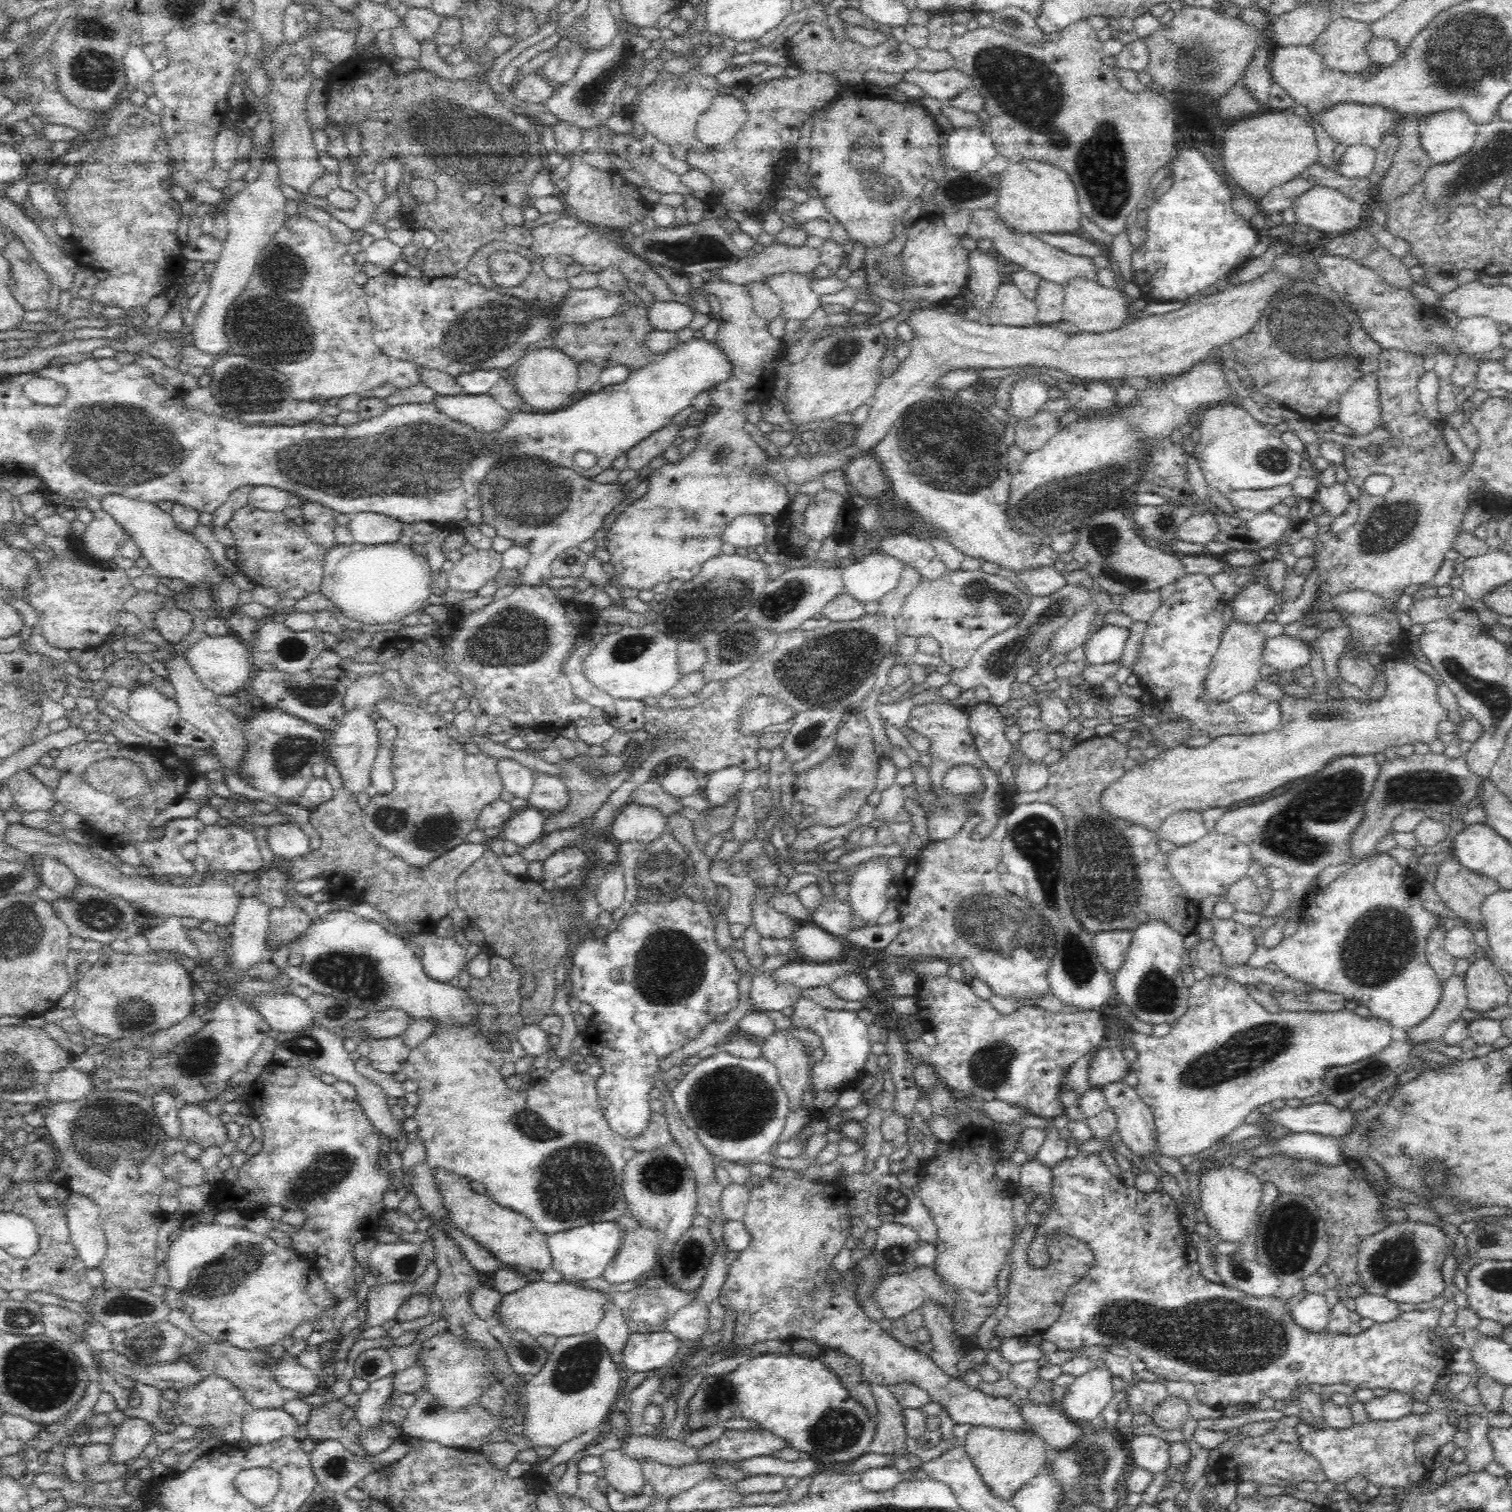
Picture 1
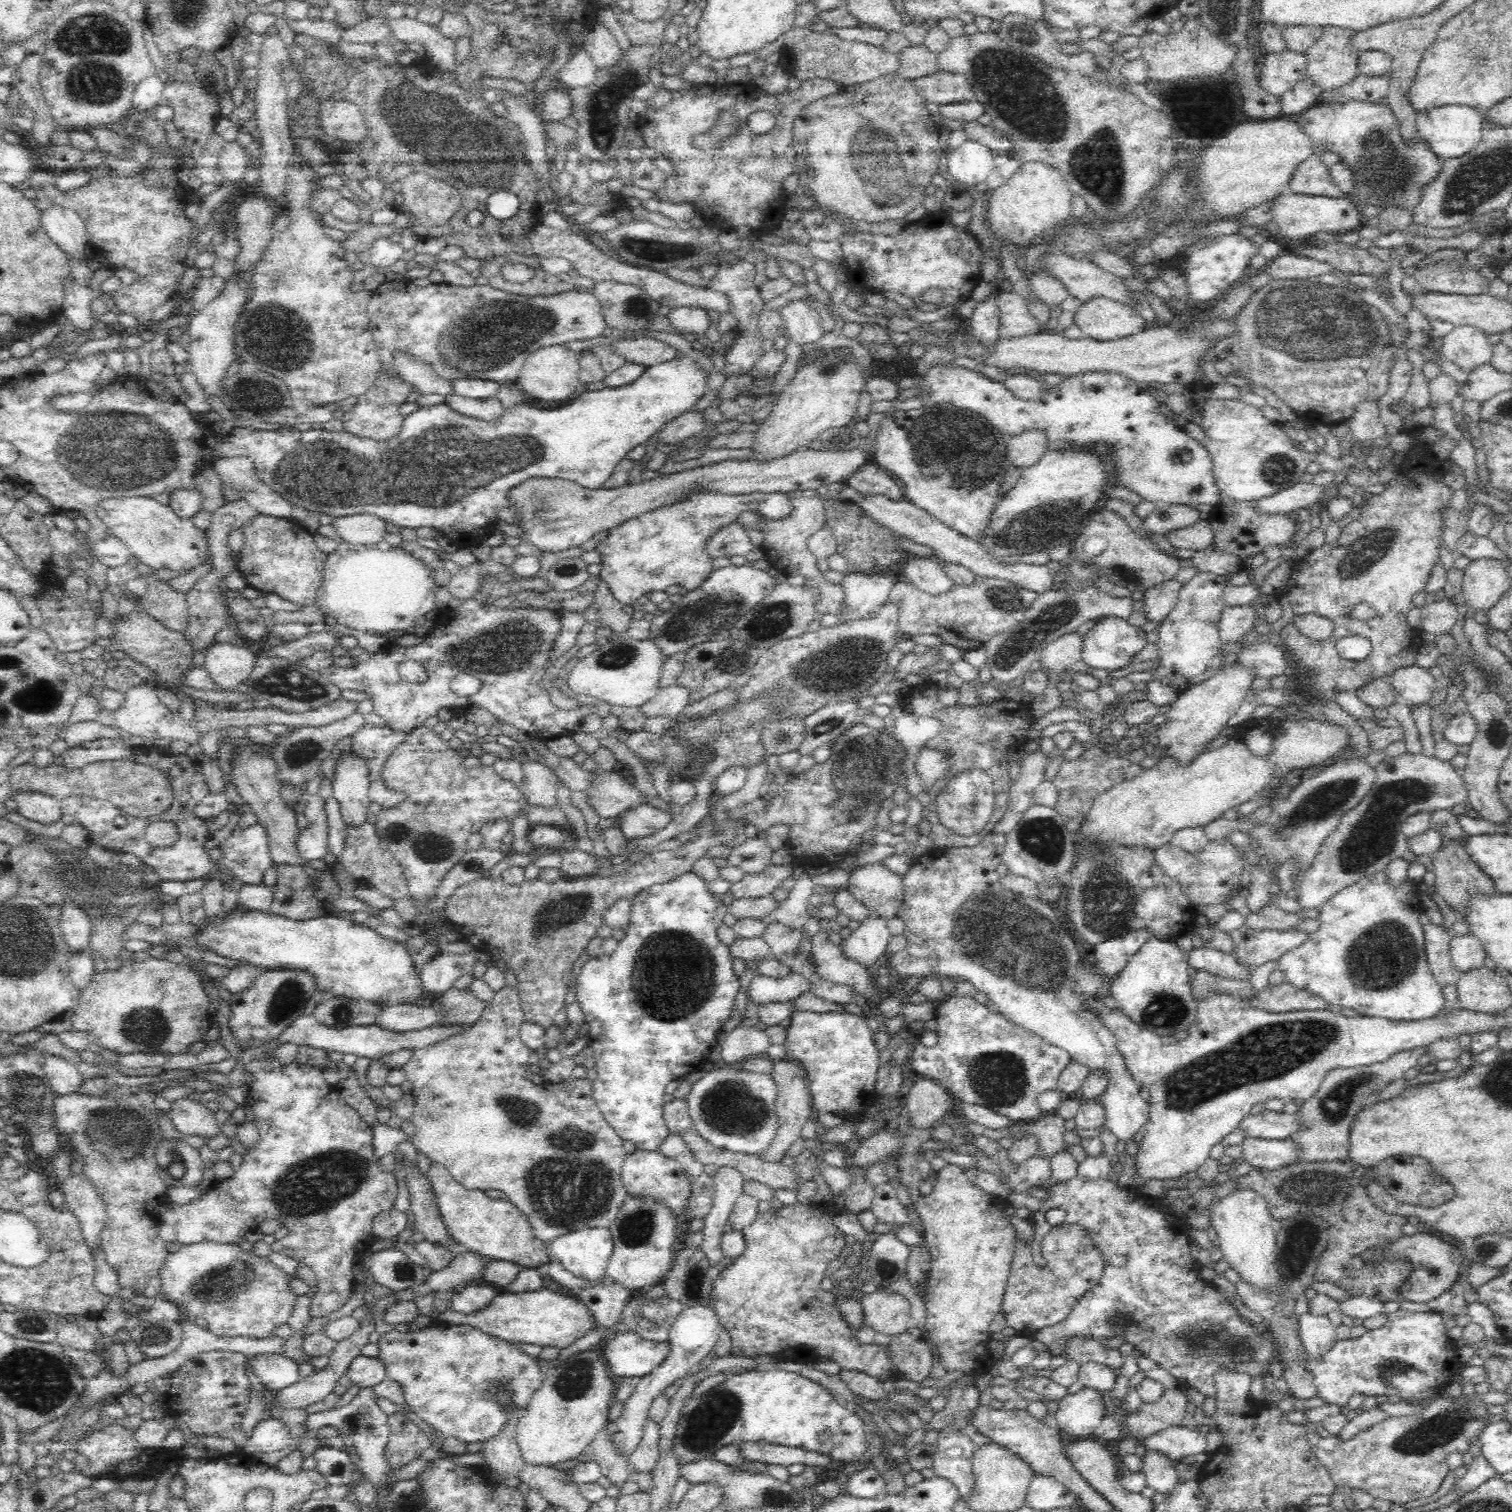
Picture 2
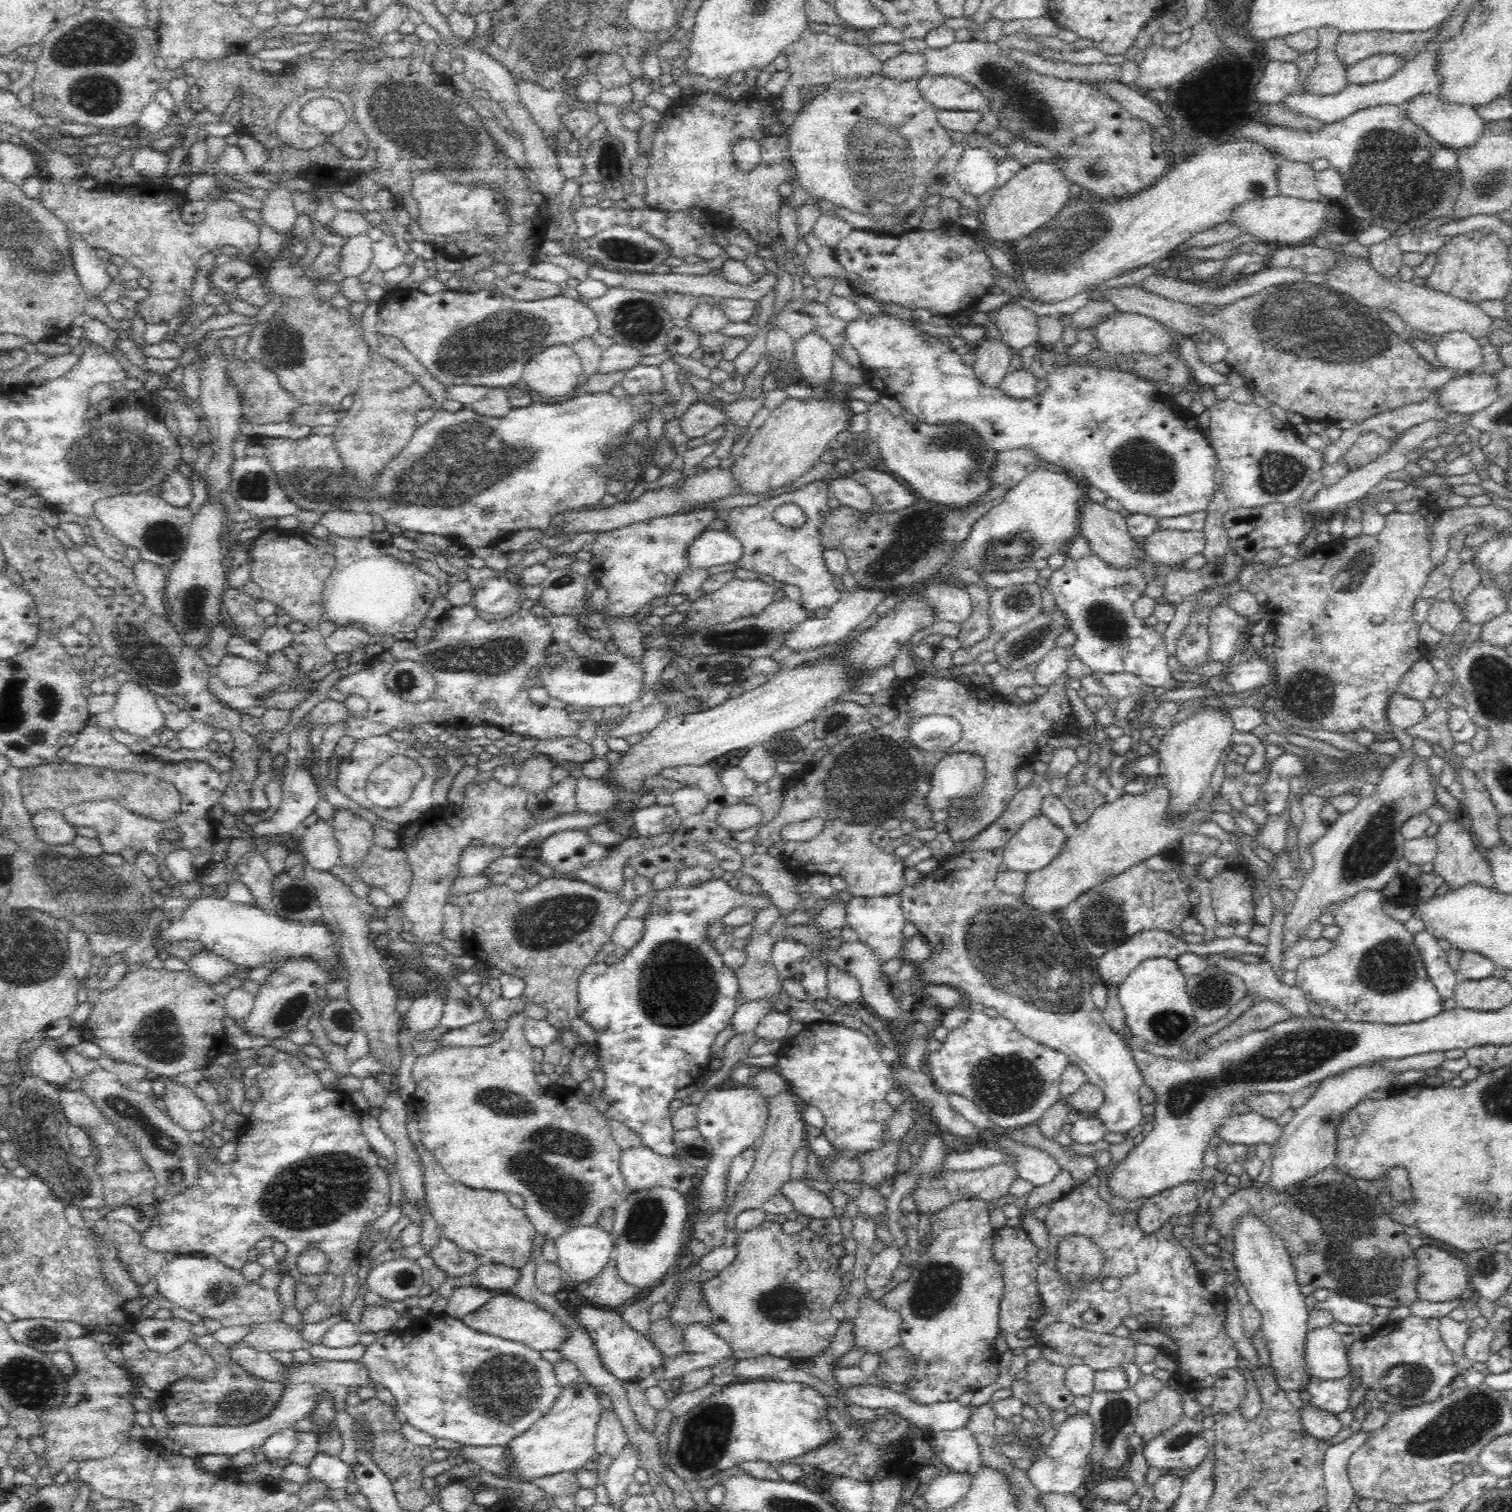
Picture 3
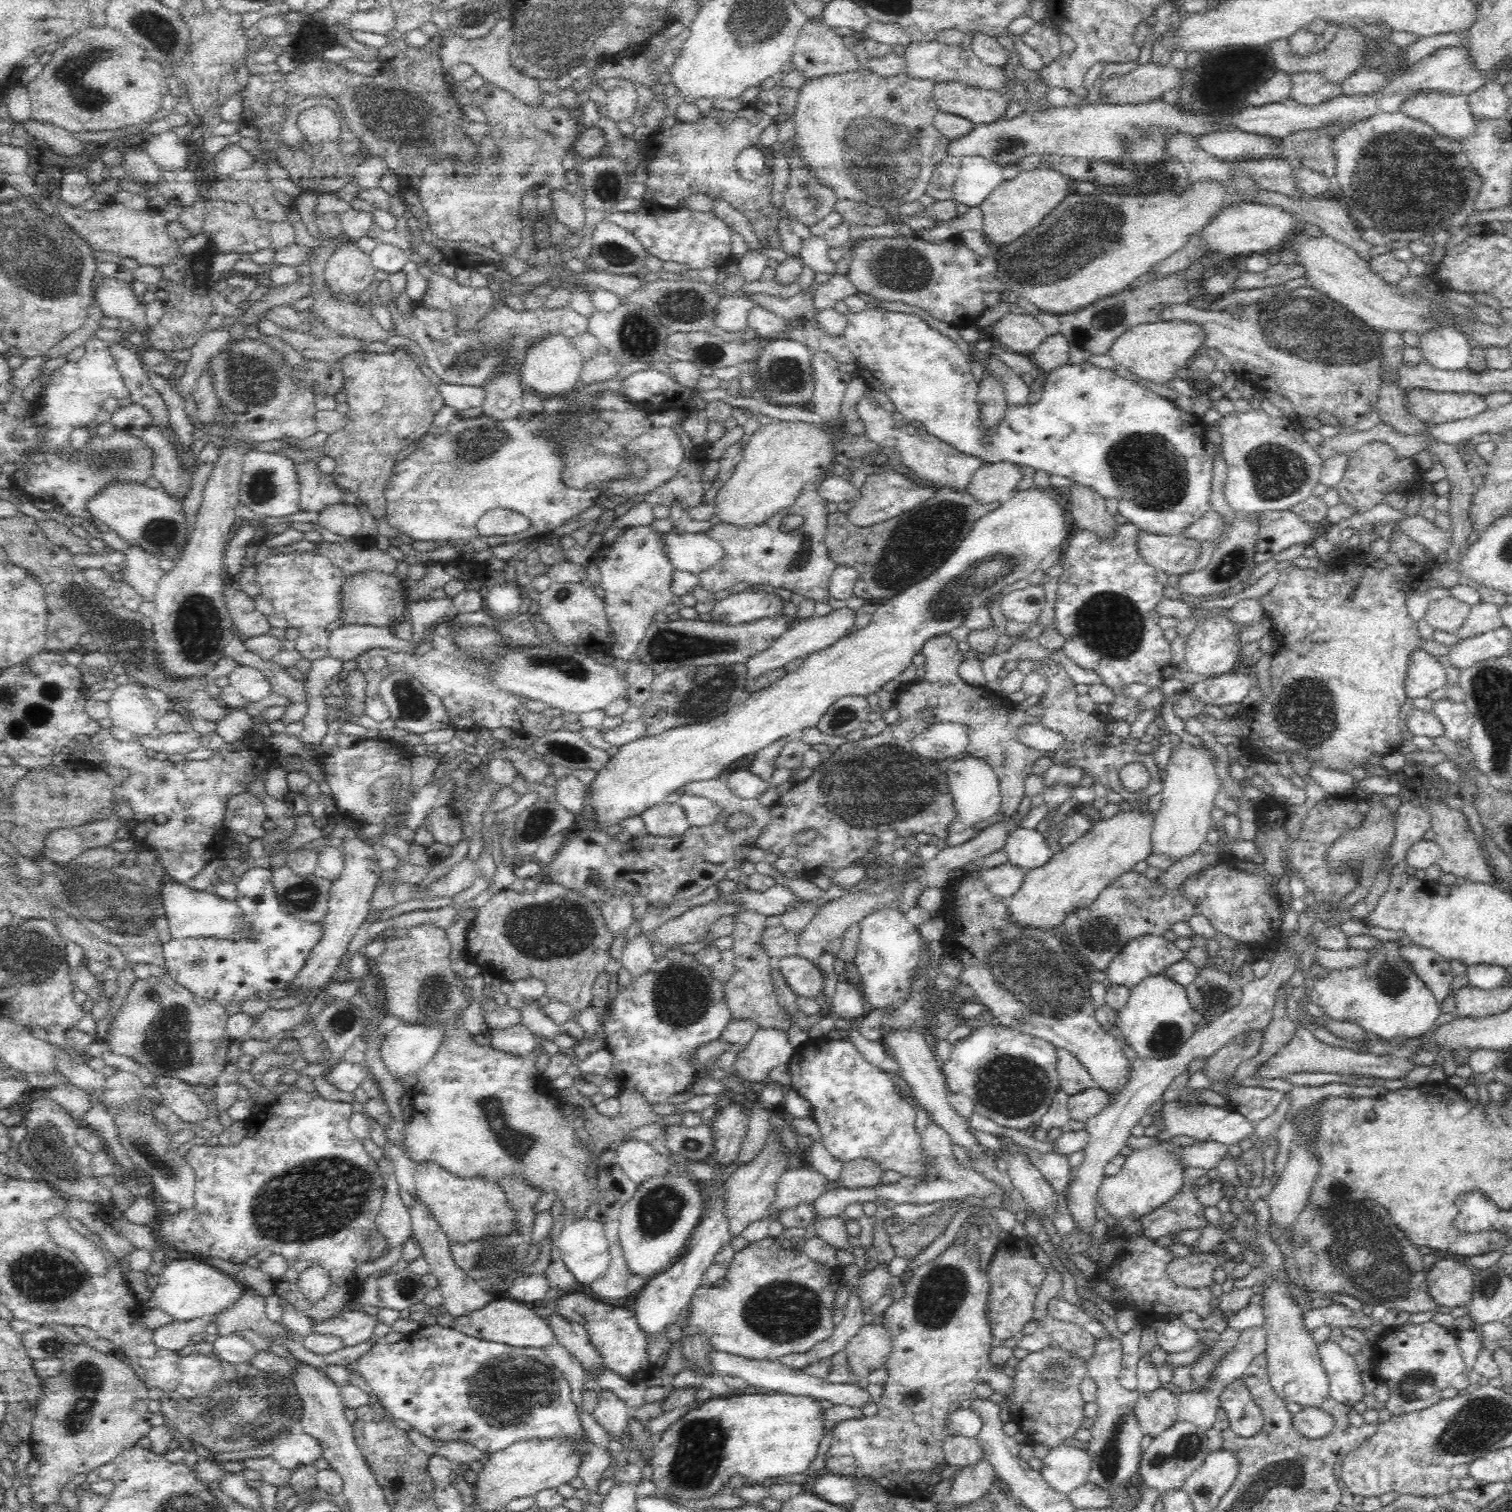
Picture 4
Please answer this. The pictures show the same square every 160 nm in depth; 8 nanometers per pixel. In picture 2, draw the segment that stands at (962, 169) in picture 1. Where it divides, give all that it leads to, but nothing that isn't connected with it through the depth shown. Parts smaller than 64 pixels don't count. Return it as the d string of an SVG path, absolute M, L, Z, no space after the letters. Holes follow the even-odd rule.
M966 140L948 154L948 173L959 183L976 187L987 181L995 168L995 155L988 146Z

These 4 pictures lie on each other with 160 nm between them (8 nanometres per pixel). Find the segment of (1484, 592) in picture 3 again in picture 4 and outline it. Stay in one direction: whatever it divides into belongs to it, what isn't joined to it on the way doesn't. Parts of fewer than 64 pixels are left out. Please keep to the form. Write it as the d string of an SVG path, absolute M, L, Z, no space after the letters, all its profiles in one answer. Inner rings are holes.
M1480 601L1474 604L1470 608L1466 622L1455 635L1462 641L1500 628L1504 625L1502 608L1503 605L1497 602Z

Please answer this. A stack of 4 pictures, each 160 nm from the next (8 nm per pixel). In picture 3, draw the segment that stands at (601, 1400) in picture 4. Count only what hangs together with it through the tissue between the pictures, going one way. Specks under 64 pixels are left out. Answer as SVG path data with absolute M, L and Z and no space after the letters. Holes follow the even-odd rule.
M603 1409L597 1424L595 1454L614 1456L625 1445L627 1436L620 1419L613 1409Z

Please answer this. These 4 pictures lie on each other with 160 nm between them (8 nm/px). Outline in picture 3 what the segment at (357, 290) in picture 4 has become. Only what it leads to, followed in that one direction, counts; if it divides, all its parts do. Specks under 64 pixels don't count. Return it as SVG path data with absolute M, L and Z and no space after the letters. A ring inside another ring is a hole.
M364 231L358 236L348 238L347 246L343 249L339 271L343 273L344 278L357 277L362 282L372 268L372 258L370 233Z

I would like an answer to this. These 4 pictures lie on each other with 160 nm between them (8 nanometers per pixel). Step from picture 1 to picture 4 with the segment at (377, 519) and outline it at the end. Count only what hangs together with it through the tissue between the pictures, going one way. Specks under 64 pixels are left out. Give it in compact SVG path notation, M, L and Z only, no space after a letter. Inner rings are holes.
M334 504L319 512L317 524L334 534L351 537L360 530L362 516L354 504Z

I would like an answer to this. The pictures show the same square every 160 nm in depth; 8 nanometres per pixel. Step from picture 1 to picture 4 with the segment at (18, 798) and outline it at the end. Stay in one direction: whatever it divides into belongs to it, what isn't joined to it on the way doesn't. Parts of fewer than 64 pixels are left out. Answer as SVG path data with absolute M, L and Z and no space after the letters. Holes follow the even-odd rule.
M115 814L85 825L55 827L50 829L43 842L42 854L53 863L70 863L72 859L102 842L110 844L123 822Z

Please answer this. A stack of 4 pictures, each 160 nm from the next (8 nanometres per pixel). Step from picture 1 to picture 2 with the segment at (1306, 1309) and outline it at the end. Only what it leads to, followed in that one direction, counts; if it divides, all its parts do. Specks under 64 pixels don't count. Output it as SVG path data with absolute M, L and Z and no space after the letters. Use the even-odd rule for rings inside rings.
M1310 1309L1297 1317L1297 1331L1304 1352L1315 1358L1326 1354L1330 1350L1329 1346L1338 1340L1335 1326L1328 1315L1314 1313Z

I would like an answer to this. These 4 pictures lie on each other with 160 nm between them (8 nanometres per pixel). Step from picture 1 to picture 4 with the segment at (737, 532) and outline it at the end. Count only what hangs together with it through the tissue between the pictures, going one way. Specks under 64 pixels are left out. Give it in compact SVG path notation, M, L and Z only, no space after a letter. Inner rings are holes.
M670 532L664 547L676 571L698 574L716 566L724 558L724 547L708 533Z

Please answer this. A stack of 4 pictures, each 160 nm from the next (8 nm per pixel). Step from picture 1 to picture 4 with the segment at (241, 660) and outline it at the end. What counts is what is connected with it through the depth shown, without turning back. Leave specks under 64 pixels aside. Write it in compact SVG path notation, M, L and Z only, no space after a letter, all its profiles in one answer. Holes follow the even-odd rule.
M238 664L234 670L228 674L228 680L244 699L250 703L264 700L272 693L270 683L260 670L252 666Z

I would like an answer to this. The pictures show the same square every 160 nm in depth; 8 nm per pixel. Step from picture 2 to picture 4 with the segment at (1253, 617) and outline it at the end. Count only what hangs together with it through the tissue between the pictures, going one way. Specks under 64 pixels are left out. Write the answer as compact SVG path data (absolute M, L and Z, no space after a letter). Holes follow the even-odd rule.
M1217 611L1210 620L1194 628L1186 638L1184 663L1192 673L1202 678L1211 678L1231 673L1239 668L1241 663L1241 647L1239 628L1228 618L1226 611Z

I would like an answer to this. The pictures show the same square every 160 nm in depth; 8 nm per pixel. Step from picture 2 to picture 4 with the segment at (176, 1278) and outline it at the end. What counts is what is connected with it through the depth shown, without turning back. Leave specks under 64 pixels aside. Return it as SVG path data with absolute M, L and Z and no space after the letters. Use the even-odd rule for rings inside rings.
M170 1257L165 1261L152 1296L157 1300L158 1307L172 1315L172 1320L181 1321L224 1313L238 1302L243 1289L244 1286L238 1279L228 1273L224 1274L224 1271L213 1265L194 1258L181 1260Z

